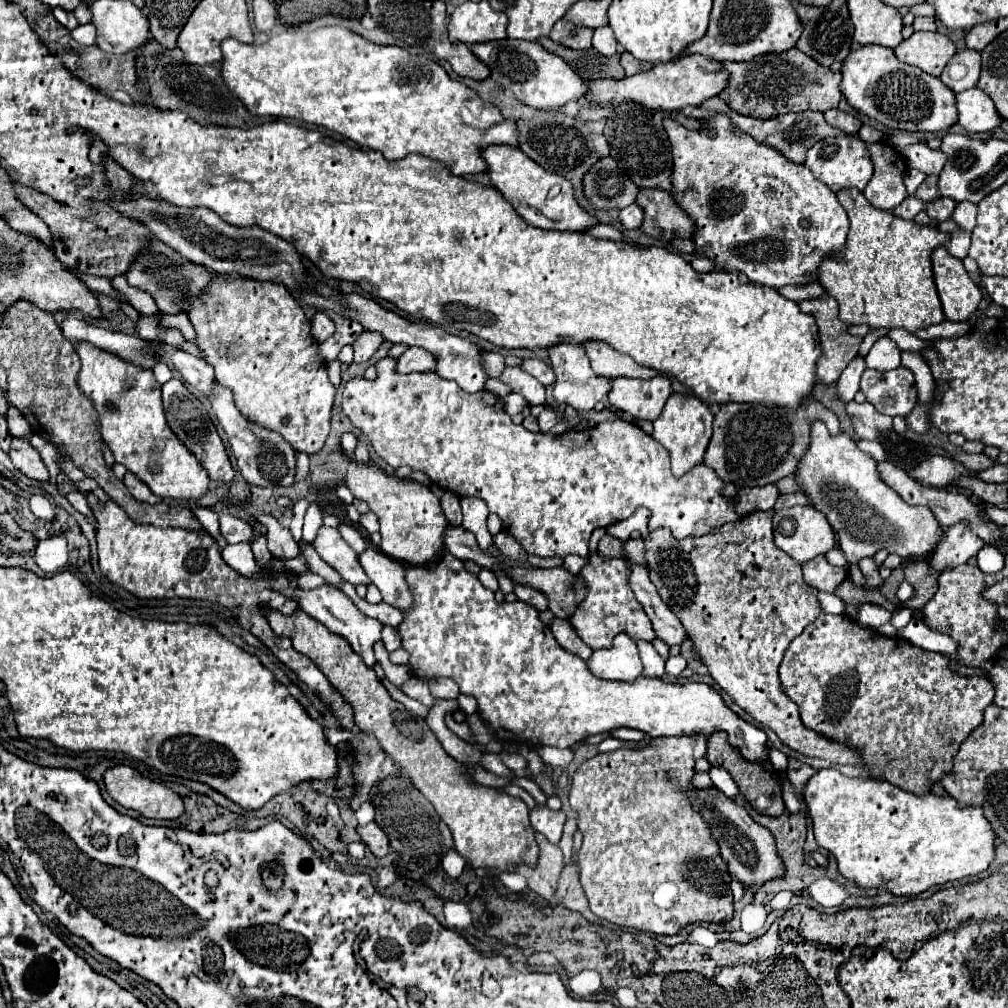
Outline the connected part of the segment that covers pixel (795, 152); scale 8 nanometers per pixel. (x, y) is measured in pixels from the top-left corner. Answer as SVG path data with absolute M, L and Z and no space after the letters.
M718 97L708 99L708 101L706 101L704 105L700 105L700 107L706 107L706 109L710 109L710 111L726 111L726 113L732 117L732 125L736 125L740 131L752 135L756 141L778 149L782 155L786 155L786 157L792 159L794 163L804 163L806 151L808 151L814 143L826 139L826 137L838 137L838 135L842 135L842 131L836 131L836 127L832 127L832 125L824 119L824 113L820 113L820 111L800 111L800 113L786 113L786 115L780 115L780 117L774 117L774 119L754 119L754 117L738 115L736 111L728 109Z

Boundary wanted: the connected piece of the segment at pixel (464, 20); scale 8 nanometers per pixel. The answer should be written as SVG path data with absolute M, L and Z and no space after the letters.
M466 1L448 19L448 33L452 43L486 43L506 37L508 17L502 11L494 11L488 1Z

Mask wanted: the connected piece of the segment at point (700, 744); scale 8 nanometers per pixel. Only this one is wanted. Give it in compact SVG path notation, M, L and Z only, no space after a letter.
M696 735L696 737L664 737L664 739L650 739L648 745L640 747L640 749L632 749L632 747L620 747L616 751L610 753L600 753L592 759L588 759L586 763L582 763L578 767L578 771L572 777L570 783L570 805L578 811L578 829L584 835L582 841L582 849L580 849L580 883L586 891L586 897L590 901L590 909L596 917L606 919L614 925L622 925L622 927L634 927L638 931L650 931L650 933L662 933L662 935L676 935L680 933L684 927L692 925L692 923L728 923L734 917L734 899L732 899L732 891L730 891L730 883L732 877L728 873L728 865L720 859L720 851L716 847L716 841L712 839L712 829L706 825L704 817L700 815L700 811L694 807L694 801L688 793L696 791L696 785L692 783L694 777L694 763L696 759L704 757L706 753L706 737Z

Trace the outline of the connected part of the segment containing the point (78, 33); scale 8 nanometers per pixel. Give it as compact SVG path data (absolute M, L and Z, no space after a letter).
M92 23L80 25L72 31L72 37L82 45L94 45L96 43L96 27Z

